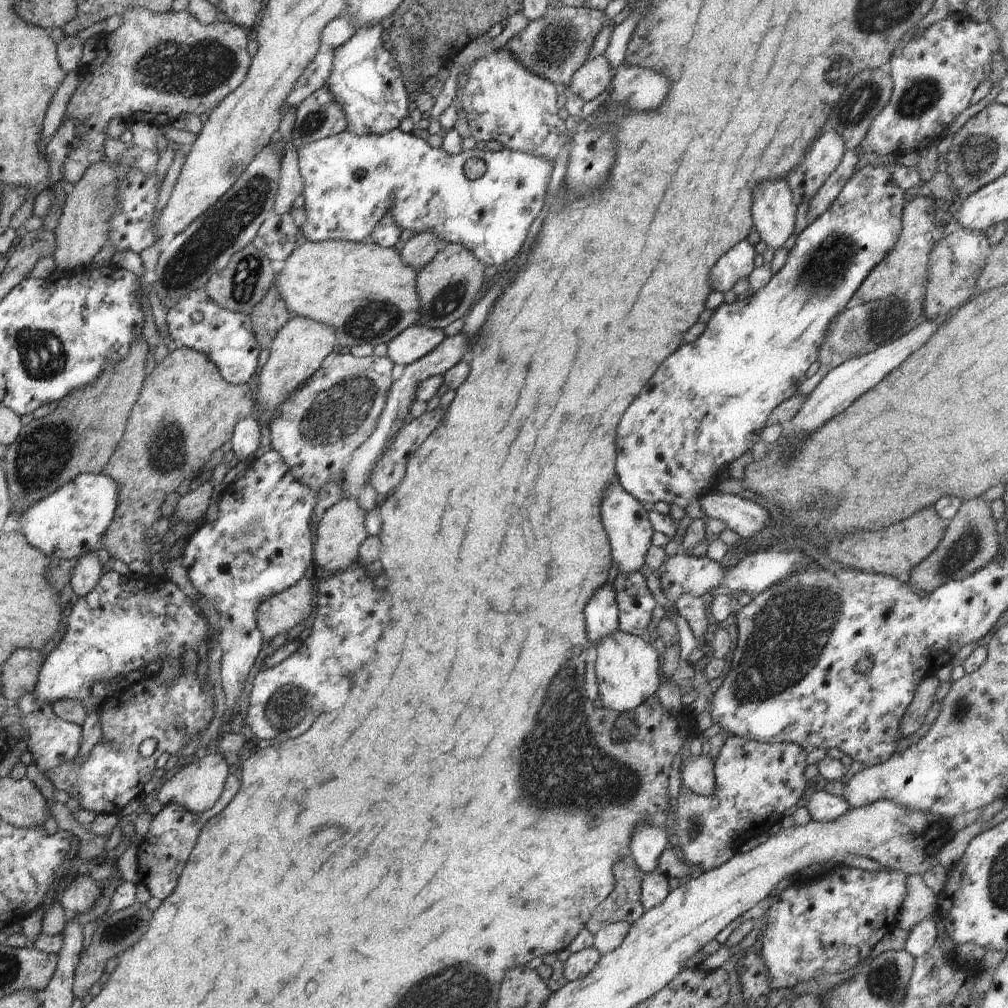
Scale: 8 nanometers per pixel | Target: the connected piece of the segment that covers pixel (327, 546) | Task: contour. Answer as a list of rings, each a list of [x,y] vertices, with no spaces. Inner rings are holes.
[[[344,497],[327,508],[319,518],[314,531],[312,561],[318,564],[323,575],[350,569],[359,563],[360,545],[369,537],[369,534],[364,526],[365,512],[357,499],[357,497]]]

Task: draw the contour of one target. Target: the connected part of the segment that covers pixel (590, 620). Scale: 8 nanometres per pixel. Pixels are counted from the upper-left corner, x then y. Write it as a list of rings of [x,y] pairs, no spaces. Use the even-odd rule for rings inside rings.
[[[610,582],[604,583],[594,592],[584,616],[587,637],[594,646],[601,638],[619,630],[619,608],[615,588]]]

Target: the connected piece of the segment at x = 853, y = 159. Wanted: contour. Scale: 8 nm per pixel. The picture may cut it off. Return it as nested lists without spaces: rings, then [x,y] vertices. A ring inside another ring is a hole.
[[[845,150],[837,169],[834,170],[811,199],[806,214],[808,224],[813,223],[818,217],[826,213],[830,205],[838,198],[844,185],[852,178],[859,157],[854,150]]]

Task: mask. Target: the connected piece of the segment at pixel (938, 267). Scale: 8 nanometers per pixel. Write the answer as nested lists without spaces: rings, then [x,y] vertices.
[[[959,229],[937,242],[929,254],[929,273],[923,306],[925,319],[944,319],[978,293],[977,280],[983,273],[992,249],[985,232],[978,229]]]

